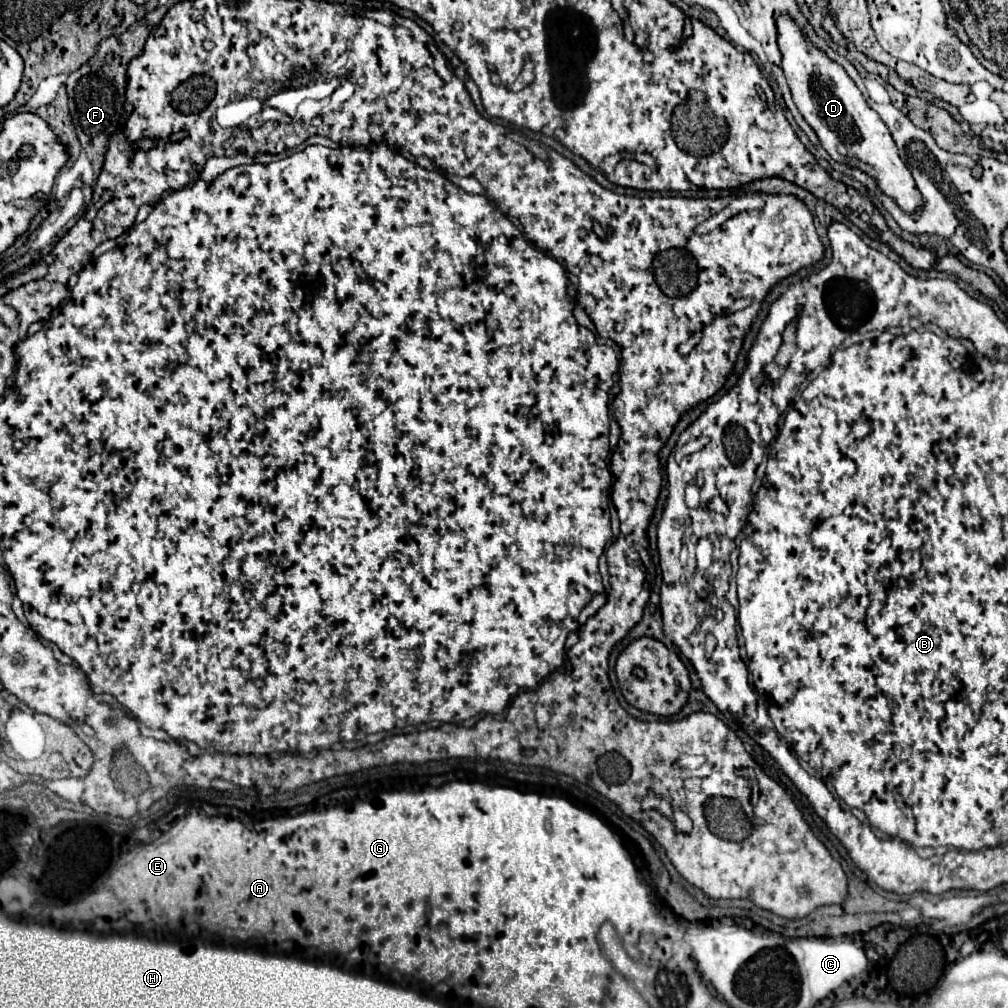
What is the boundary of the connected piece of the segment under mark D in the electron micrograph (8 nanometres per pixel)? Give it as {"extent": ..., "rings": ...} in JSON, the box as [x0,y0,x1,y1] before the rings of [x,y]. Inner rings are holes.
{"extent":[776,14,918,212],"rings":[[[788,14],[776,18],[778,28],[778,48],[782,54],[782,70],[792,90],[794,102],[804,116],[804,120],[818,134],[824,150],[838,162],[852,164],[870,176],[874,176],[880,188],[892,196],[904,212],[914,212],[918,208],[918,188],[906,164],[900,160],[894,138],[882,118],[866,104],[862,92],[846,74],[846,70],[830,60],[826,52],[814,46],[814,42],[796,26]]]}

